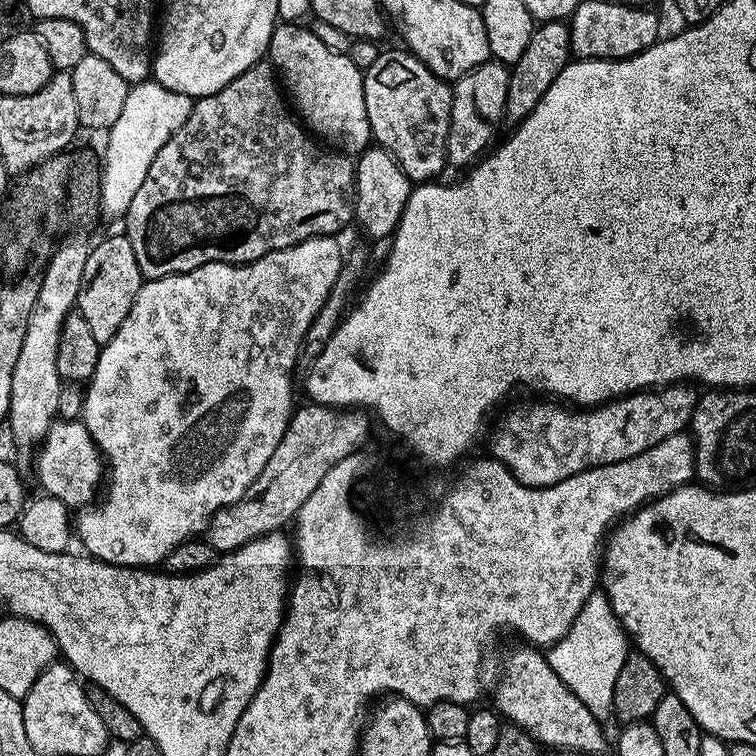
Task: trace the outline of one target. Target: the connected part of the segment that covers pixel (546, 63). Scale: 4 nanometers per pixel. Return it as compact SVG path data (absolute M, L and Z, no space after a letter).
M545 20L537 23L533 30L533 36L522 51L521 57L511 65L508 73L508 85L506 86L506 106L504 107L504 120L519 125L521 120L528 117L542 102L546 90L562 74L562 70L572 56L572 43L570 42L570 30L568 24L562 20Z

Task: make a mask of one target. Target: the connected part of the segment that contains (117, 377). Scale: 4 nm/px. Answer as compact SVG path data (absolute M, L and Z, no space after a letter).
M335 235L312 236L309 240L304 240L300 244L295 244L282 250L274 250L270 254L266 254L262 258L258 258L249 264L223 264L222 262L214 262L213 264L203 264L194 270L183 272L182 274L163 276L157 280L145 279L141 283L138 294L134 298L134 306L130 306L130 314L126 314L126 322L122 322L122 326L118 326L118 334L114 334L114 338L110 338L110 342L101 347L97 368L94 370L91 379L87 381L86 391L84 393L82 423L84 423L86 430L92 436L92 441L100 449L101 457L106 461L106 488L108 484L108 493L105 494L104 501L102 501L102 496L102 499L95 506L85 506L79 509L74 516L74 532L75 535L76 532L80 535L80 540L84 543L83 551L87 555L107 564L120 564L124 568L151 569L153 566L160 566L156 564L163 565L167 561L168 555L178 545L185 544L187 540L199 537L207 529L209 520L211 520L212 515L218 509L230 508L233 504L237 504L242 498L242 494L246 494L246 490L254 482L254 478L258 478L258 474L262 474L262 466L266 466L266 462L270 462L270 454L274 454L274 450L286 430L288 421L292 418L294 411L294 403L292 404L292 378L294 379L296 359L298 358L299 348L302 346L303 336L310 329L310 324L314 322L318 310L322 309L323 302L326 300L327 295L330 294L335 279L338 278L338 270L340 269L340 261L342 259L342 247L340 248L340 244L336 239L337 237Z

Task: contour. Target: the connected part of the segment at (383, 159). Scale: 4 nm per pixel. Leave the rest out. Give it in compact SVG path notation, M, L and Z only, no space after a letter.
M369 146L359 153L354 160L354 179L356 191L354 193L354 220L369 236L367 239L387 241L395 233L402 214L406 210L406 202L410 198L413 181L402 174L398 162L394 162L392 155L379 146Z

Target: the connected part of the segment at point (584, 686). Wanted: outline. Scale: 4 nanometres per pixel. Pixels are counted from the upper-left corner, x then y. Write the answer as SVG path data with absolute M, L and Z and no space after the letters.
M597 590L586 598L586 606L574 618L570 630L564 637L547 649L548 664L578 694L582 706L594 714L601 722L613 719L614 682L618 682L618 674L622 671L622 662L626 662L630 651L630 641L620 625L620 620L608 601L603 590Z

